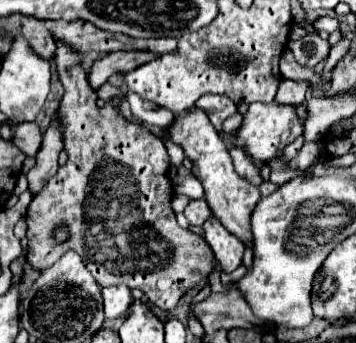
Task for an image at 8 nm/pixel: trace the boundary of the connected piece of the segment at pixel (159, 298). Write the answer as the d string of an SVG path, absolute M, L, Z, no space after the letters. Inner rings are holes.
M58 44L56 66L66 92L60 108L56 110L56 118L60 122L60 130L64 130L64 150L68 160L58 168L46 188L42 188L28 206L28 264L34 270L44 270L68 250L76 250L100 286L126 284L128 288L138 288L154 306L170 310L178 304L186 290L194 288L212 274L216 258L200 234L184 230L176 224L176 216L170 208L172 184L166 176L170 168L170 156L164 142L148 128L136 126L122 118L112 106L98 108L96 90L92 90L86 82L88 76L80 68L80 60L82 56L72 52L68 46ZM62 222L66 222L70 228L70 240L56 244L50 234Z

